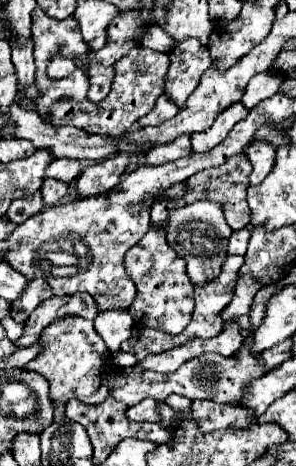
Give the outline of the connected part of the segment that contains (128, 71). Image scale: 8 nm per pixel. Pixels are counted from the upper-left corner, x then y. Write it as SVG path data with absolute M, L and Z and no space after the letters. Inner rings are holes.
M137 47L131 49L119 63L115 65L115 81L111 93L99 101L99 103L79 103L71 105L69 101L59 101L59 105L53 105L47 111L47 123L49 125L73 125L77 129L83 129L87 133L97 133L97 135L111 135L111 137L123 137L131 125L147 115L157 97L161 95L163 81L169 69L169 57L165 53L147 49L147 47Z

